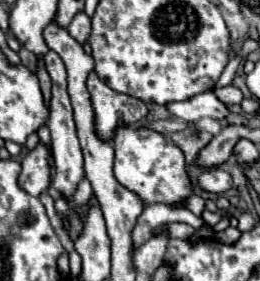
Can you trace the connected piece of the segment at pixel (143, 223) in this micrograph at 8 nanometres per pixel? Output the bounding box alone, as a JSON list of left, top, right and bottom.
[133,204,206,254]

